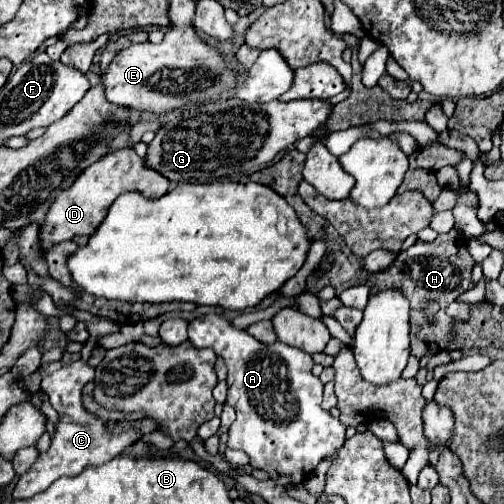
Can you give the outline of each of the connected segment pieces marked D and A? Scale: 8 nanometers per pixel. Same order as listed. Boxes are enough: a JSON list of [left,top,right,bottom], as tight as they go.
[[40,149,168,253],[188,313,344,485]]

